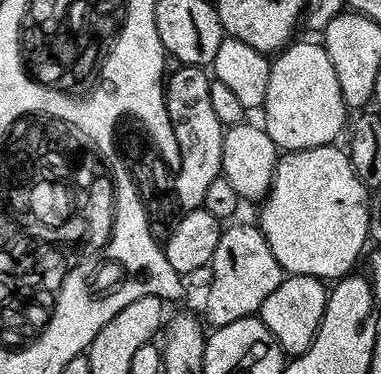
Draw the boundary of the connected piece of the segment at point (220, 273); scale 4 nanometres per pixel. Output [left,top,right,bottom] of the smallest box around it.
[208,225,286,327]

